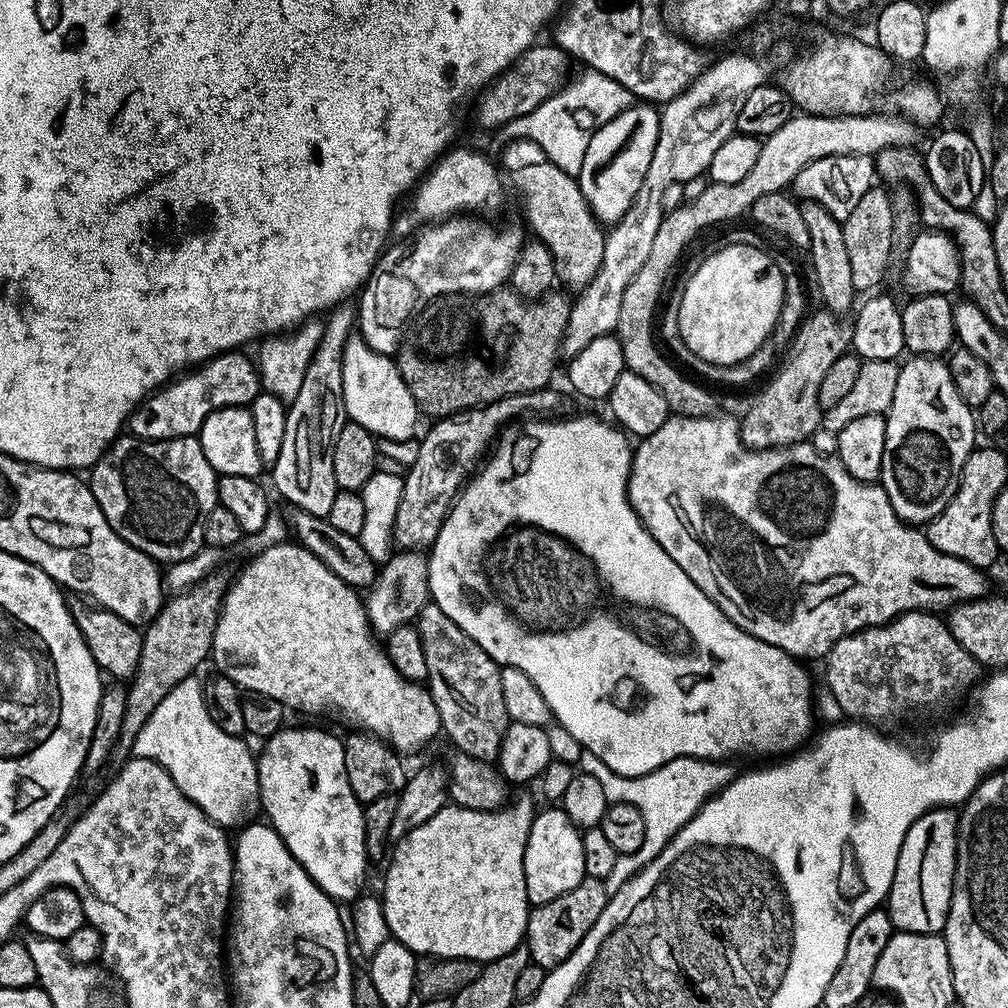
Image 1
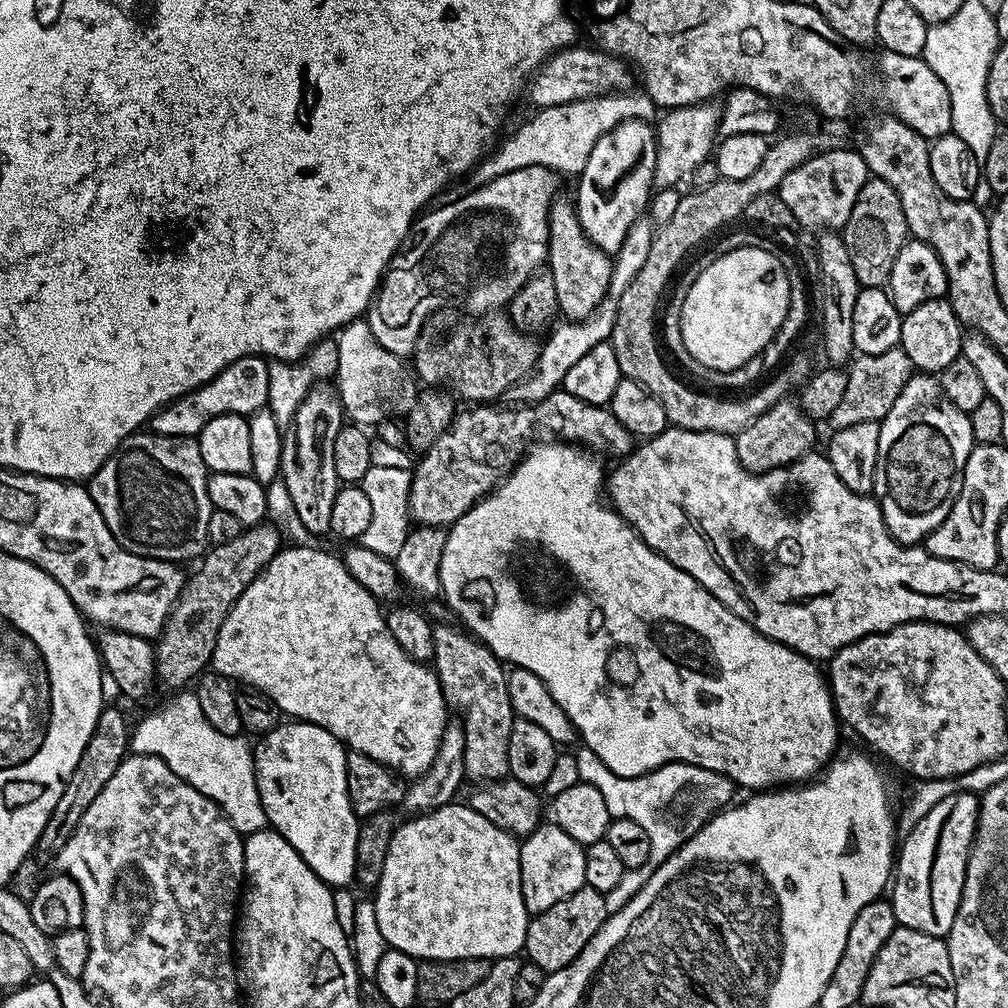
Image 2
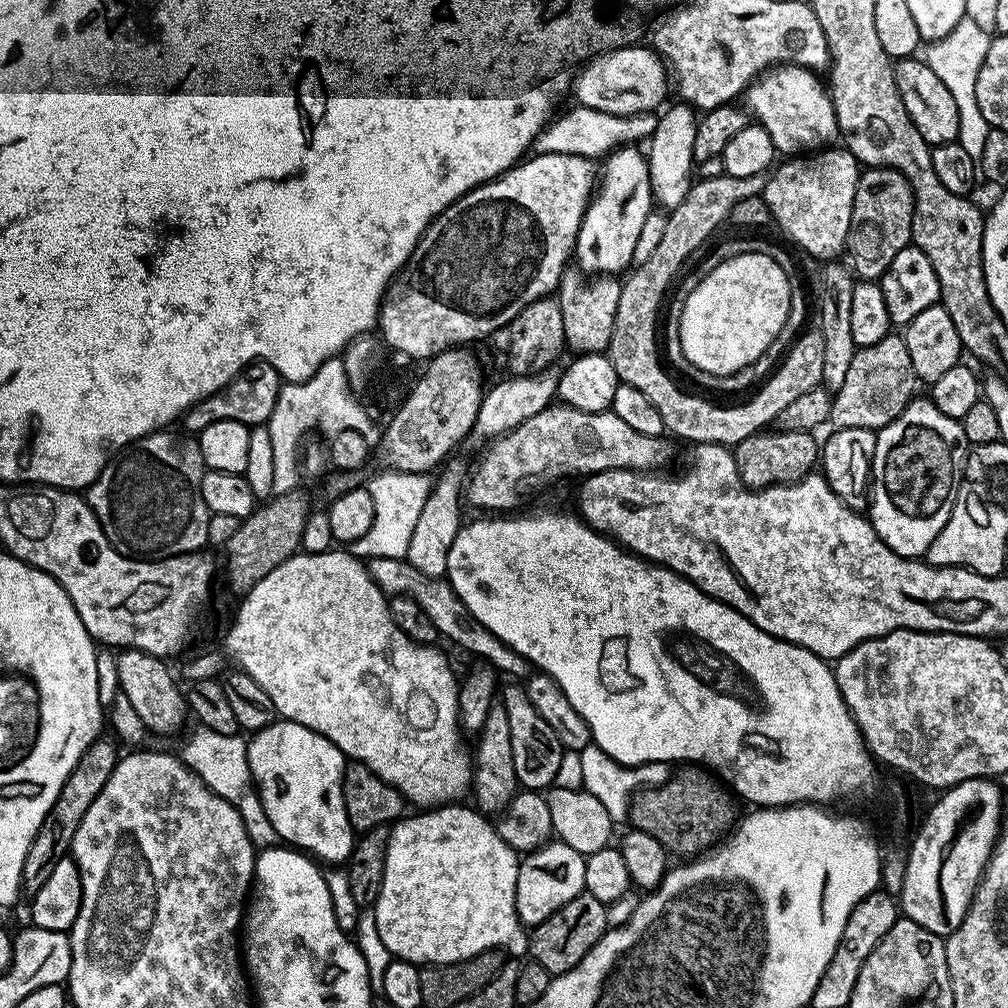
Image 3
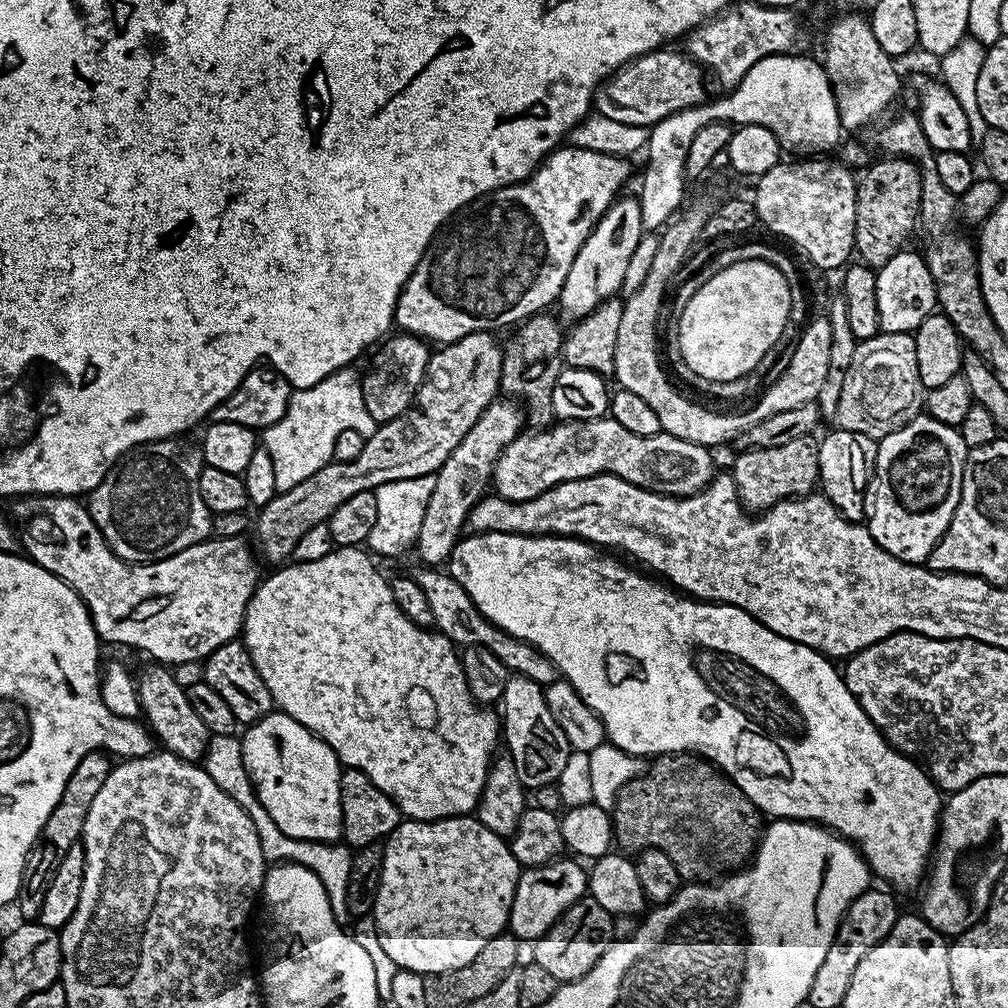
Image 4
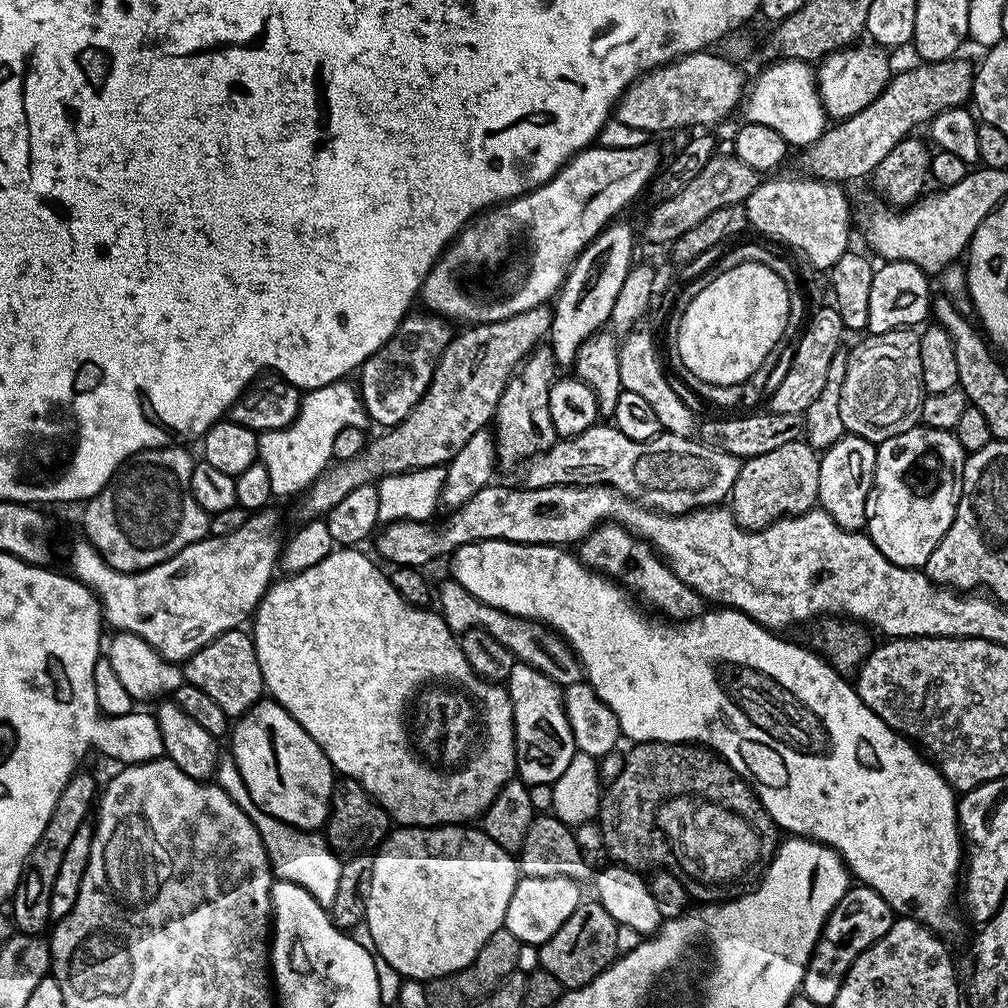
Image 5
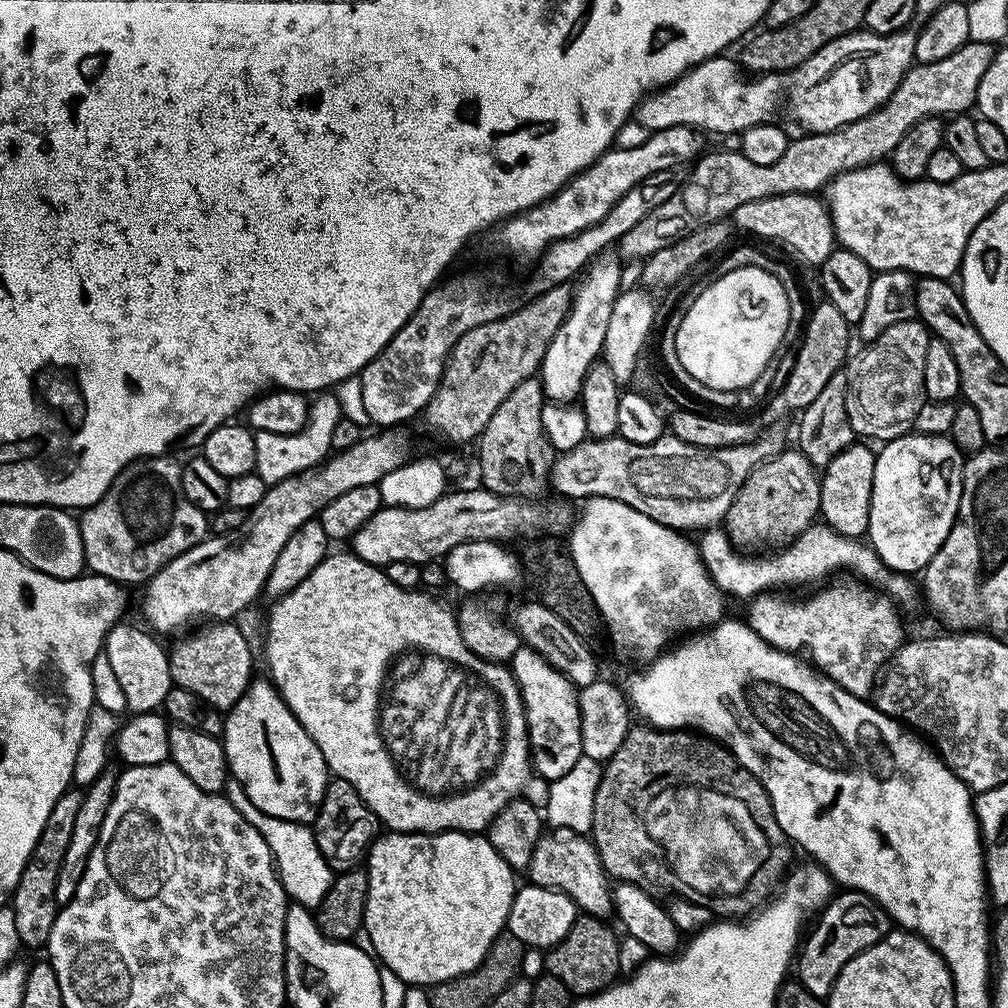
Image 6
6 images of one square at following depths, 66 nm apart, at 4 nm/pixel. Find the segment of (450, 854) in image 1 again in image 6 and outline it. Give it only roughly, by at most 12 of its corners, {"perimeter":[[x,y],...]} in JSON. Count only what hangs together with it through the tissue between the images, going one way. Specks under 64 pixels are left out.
{"perimeter":[[385,831],[363,931],[408,986],[473,972],[517,873],[487,835]]}

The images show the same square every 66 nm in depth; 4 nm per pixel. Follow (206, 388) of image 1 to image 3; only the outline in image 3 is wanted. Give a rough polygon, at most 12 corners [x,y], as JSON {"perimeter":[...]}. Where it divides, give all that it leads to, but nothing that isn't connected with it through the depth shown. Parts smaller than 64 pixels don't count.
{"perimeter":[[257,362],[193,404],[183,431],[214,422],[267,425],[282,387]]}

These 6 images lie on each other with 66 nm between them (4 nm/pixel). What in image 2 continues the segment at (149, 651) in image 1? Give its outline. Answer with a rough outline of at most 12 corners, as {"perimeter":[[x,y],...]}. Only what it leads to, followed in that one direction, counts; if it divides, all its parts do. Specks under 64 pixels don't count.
{"perimeter":[[271,522],[205,551],[154,646],[161,685],[211,665],[218,630],[281,552]]}

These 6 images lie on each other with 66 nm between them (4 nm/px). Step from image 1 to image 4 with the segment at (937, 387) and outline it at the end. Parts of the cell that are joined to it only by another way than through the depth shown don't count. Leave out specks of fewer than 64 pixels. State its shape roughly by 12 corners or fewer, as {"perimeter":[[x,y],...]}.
{"perimeter":[[918,414],[879,440],[866,531],[924,564],[969,451]]}

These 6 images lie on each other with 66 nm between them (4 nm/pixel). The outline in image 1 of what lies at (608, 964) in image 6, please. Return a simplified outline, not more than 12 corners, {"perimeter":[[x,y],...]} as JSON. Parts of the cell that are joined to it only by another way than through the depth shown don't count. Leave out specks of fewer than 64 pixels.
{"perimeter":[[603,880],[535,905],[531,963],[551,970],[574,954],[608,898]]}

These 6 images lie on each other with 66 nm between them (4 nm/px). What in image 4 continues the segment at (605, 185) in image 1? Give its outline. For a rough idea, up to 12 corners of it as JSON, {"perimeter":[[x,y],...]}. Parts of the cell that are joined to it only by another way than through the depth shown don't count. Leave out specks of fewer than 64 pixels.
{"perimeter":[[637,197],[617,198],[566,274],[575,322],[624,287],[645,233]]}

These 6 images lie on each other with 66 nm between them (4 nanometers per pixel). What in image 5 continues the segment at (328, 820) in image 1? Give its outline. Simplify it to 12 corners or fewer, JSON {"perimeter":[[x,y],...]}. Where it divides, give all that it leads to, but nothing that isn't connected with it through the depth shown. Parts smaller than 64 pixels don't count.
{"perimeter":[[271,698],[230,732],[266,814],[303,832],[332,810],[324,749]]}

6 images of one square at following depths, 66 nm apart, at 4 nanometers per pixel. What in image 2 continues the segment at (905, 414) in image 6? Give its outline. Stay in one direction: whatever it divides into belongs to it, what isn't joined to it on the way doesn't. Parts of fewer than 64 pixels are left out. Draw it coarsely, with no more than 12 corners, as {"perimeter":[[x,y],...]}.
{"perimeter":[[899,346],[857,355],[833,429],[879,422],[914,375]]}

